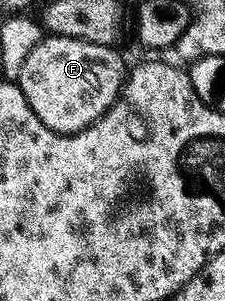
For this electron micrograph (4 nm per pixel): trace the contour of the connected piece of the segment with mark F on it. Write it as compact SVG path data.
M46 37L32 49L31 55L24 61L17 85L22 96L28 101L32 113L45 127L58 135L79 135L81 131L86 131L99 119L103 119L122 96L122 88L128 78L128 66L126 67L125 61L118 53L113 47L92 45L88 41Z

